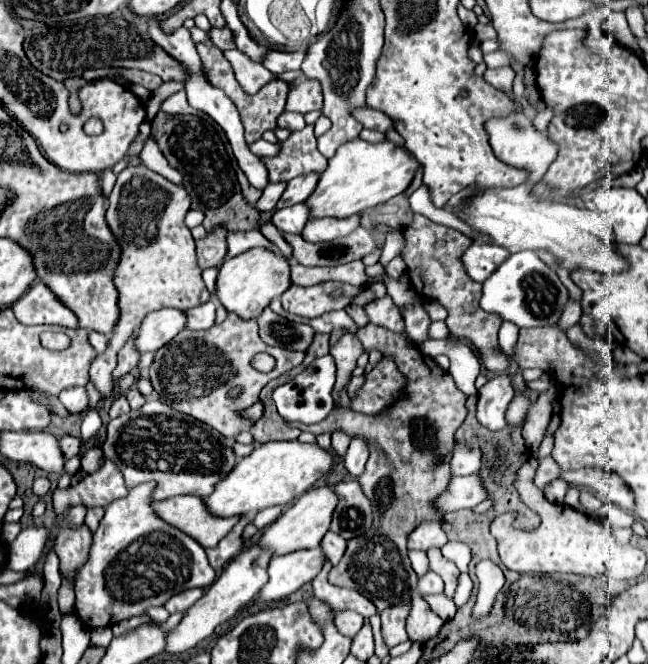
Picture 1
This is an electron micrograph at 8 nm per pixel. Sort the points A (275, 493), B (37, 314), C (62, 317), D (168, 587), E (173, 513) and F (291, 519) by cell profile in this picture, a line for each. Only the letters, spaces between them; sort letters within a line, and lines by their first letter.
A
B C
D
E
F

